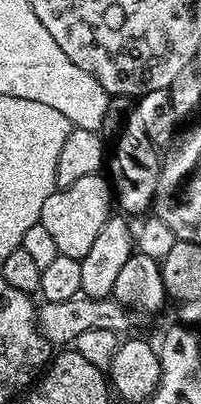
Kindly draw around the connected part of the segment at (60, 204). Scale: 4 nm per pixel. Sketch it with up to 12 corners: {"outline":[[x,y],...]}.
{"outline":[[106,176],[56,188],[39,224],[80,261],[112,213]]}

